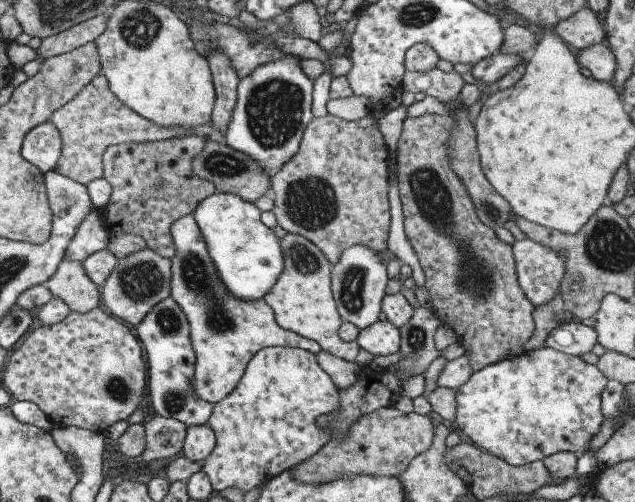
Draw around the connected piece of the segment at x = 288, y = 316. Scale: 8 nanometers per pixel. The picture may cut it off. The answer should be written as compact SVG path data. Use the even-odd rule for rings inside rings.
M286 233L279 239L283 254L283 270L277 282L271 286L263 301L273 314L273 319L281 329L289 330L305 339L314 341L320 350L325 350L345 362L354 362L359 345L355 340L341 342L337 336L342 321L331 294L331 266L325 256L309 240Z

